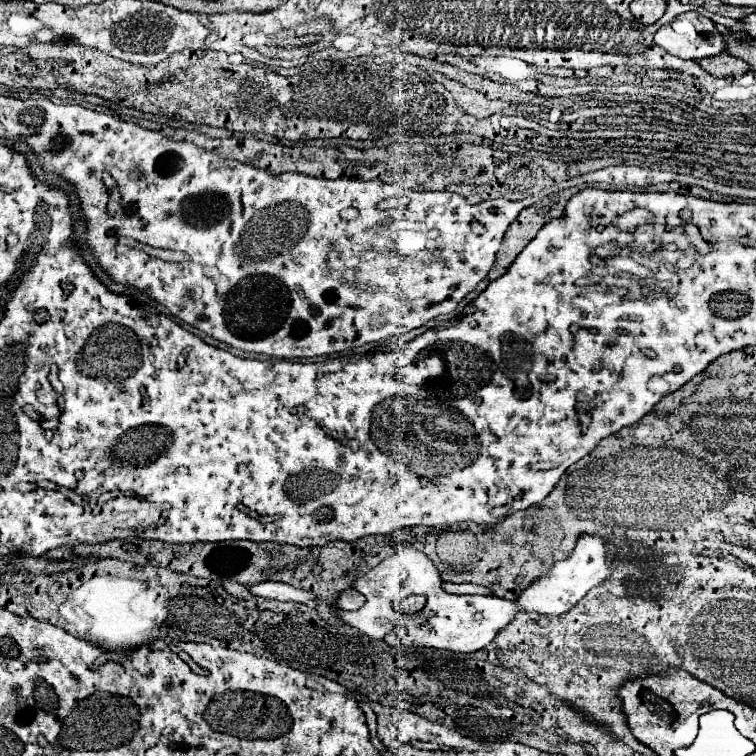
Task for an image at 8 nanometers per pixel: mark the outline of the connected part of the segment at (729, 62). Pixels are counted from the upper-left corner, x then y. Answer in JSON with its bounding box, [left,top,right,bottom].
[698,51,750,79]

